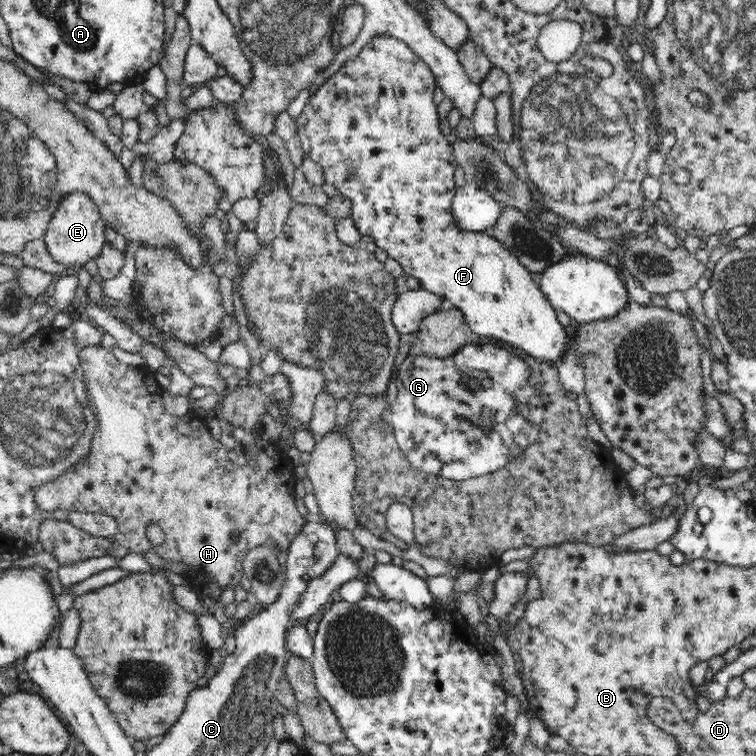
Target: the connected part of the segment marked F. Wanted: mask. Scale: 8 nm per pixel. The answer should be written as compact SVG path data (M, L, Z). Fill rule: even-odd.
M391 36L377 37L375 40L368 42L368 45L364 46L356 58L344 62L330 78L323 82L318 90L309 96L301 114L295 120L305 156L322 166L325 183L335 186L340 195L351 201L351 218L360 233L374 237L374 246L383 248L388 253L388 258L398 261L407 276L410 275L418 279L421 288L440 295L444 298L447 306L460 309L464 315L464 320L475 334L504 341L540 362L557 366L560 358L569 350L568 342L571 339L571 333L568 333L568 328L556 319L555 308L552 307L548 297L540 290L538 284L532 280L532 274L524 266L521 266L518 258L496 238L489 236L487 233L466 233L466 231L460 230L460 227L456 227L456 222L453 222L452 200L457 190L454 183L454 170L456 170L457 162L453 153L453 146L448 143L446 135L440 129L440 119L438 118L438 111L436 111L437 105L434 103L436 87L437 84L429 66L404 42L395 40Z

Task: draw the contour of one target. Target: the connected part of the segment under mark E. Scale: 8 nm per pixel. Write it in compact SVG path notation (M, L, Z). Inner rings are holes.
M76 192L68 195L65 202L56 210L52 222L45 230L44 243L50 253L50 257L58 264L66 267L82 267L90 260L96 260L103 252L105 238L105 223L102 221L98 207L94 205L89 195Z

